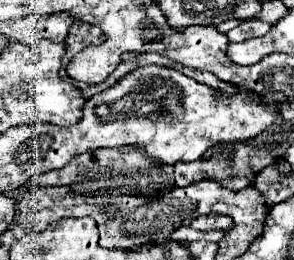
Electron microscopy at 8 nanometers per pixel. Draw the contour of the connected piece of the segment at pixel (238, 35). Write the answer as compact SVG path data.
M245 20L241 22L241 26L233 28L227 38L229 42L243 42L243 40L249 40L249 38L255 38L255 36L265 36L265 32L269 32L271 24L267 22L261 22L261 20Z

